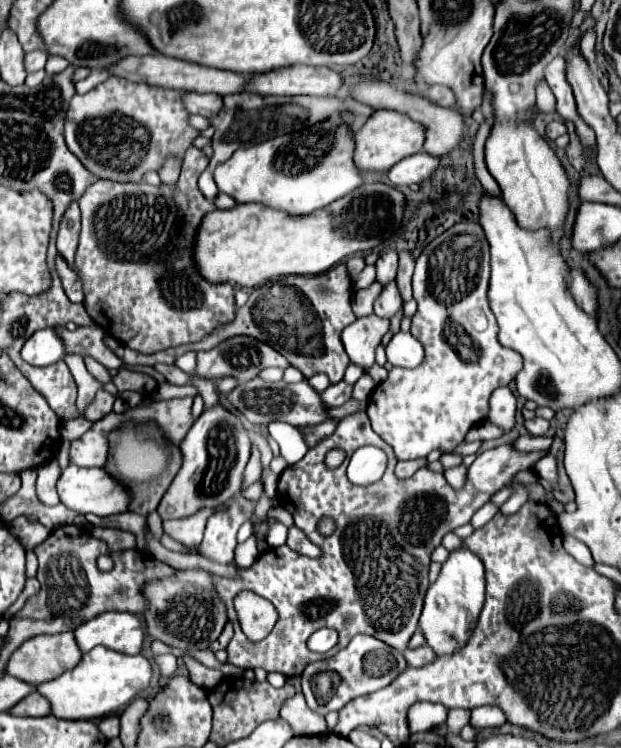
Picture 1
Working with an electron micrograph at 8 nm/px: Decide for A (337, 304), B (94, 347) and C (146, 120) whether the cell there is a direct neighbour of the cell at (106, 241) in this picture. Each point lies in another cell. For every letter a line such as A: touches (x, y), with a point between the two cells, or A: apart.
A: touches (215, 327)
B: touches (100, 327)
C: touches (121, 181)

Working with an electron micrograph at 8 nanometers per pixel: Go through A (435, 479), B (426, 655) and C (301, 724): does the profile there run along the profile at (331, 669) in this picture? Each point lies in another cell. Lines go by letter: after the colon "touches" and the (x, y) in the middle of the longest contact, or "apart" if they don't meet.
A: touches (348, 643)
B: touches (404, 658)
C: touches (309, 707)

